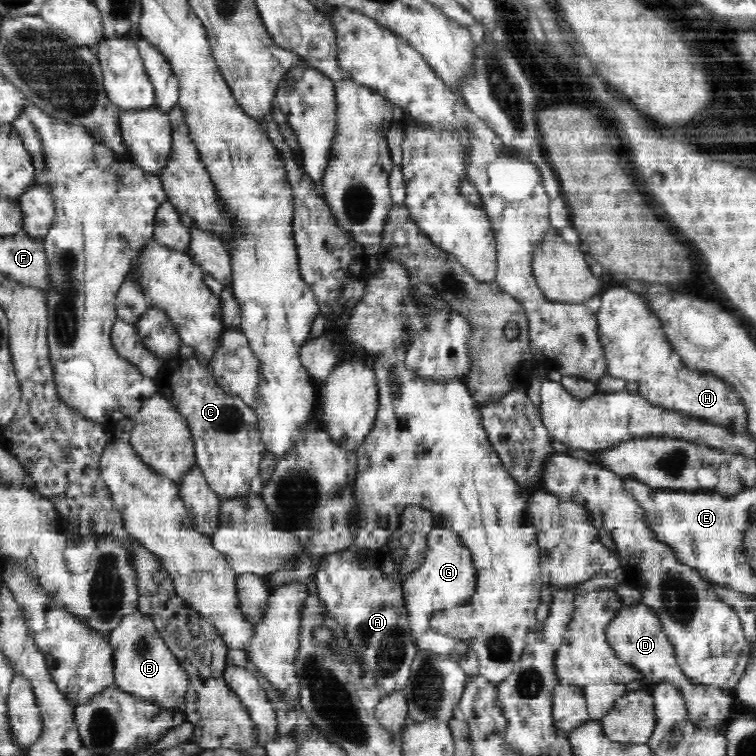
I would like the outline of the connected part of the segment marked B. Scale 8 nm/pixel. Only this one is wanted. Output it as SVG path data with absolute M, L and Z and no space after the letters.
M126 616L120 622L120 628L116 627L116 632L112 632L109 645L113 652L115 687L164 708L184 706L188 673L146 616Z

